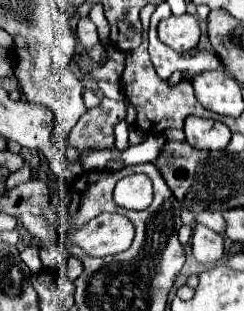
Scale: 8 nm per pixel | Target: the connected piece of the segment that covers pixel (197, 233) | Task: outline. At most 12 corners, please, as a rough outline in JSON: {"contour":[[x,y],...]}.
{"contour":[[195,221],[191,237],[197,261],[223,259],[223,237]]}

